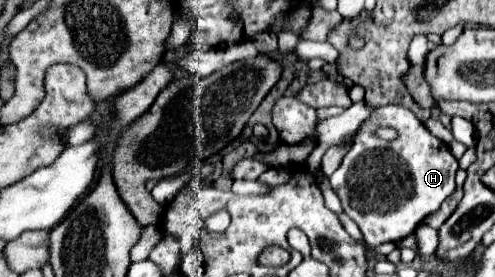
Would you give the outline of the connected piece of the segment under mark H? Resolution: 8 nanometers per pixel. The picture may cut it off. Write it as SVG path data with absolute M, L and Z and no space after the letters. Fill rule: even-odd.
M384 106L376 108L358 128L354 146L344 156L340 168L330 176L332 190L340 196L344 212L358 224L368 244L378 246L382 242L400 242L402 238L410 236L420 222L436 212L442 202L454 192L454 176L458 170L458 160L452 156L448 144L438 140L430 134L430 130L408 110L400 106ZM378 128L394 128L398 138L386 142L376 136Z

